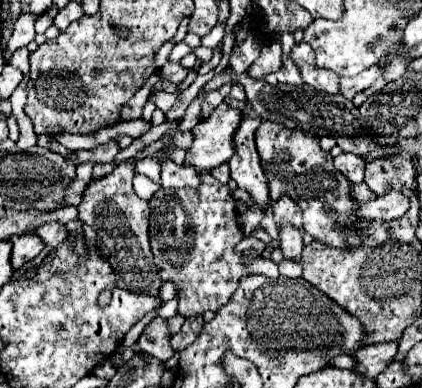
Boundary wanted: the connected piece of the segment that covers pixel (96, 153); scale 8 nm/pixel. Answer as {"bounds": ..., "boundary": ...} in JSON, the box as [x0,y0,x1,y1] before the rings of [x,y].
{"bounds":[73,139,121,165],"boundary":[[[113,139],[105,145],[99,145],[95,149],[89,149],[89,151],[77,151],[75,157],[73,157],[73,163],[79,165],[79,163],[85,163],[85,161],[93,161],[93,163],[111,163],[115,161],[117,153],[121,151],[119,143]]]}

